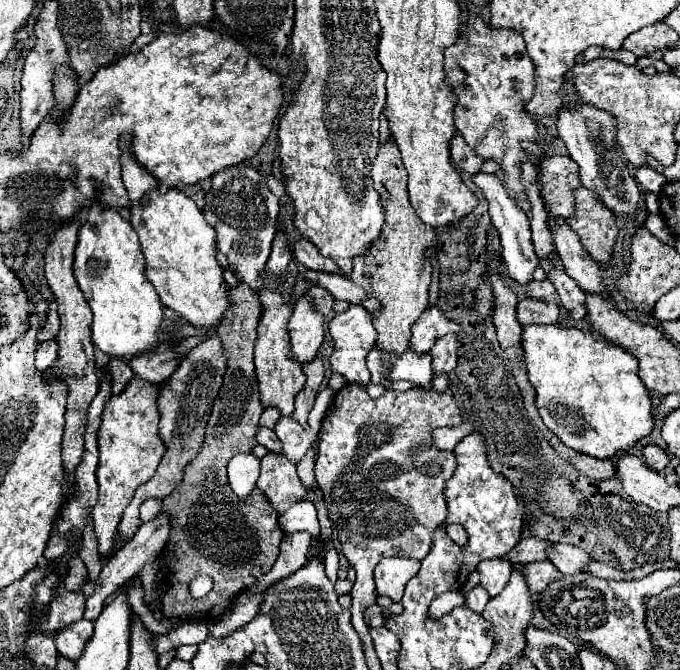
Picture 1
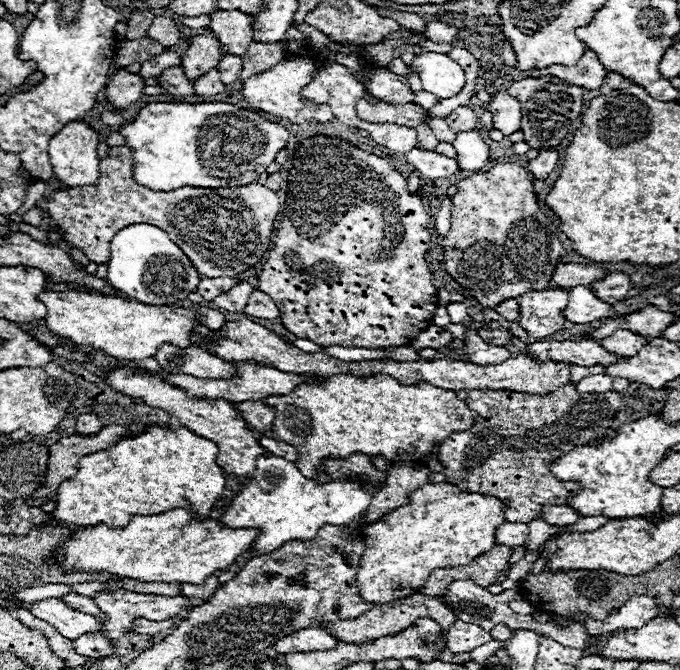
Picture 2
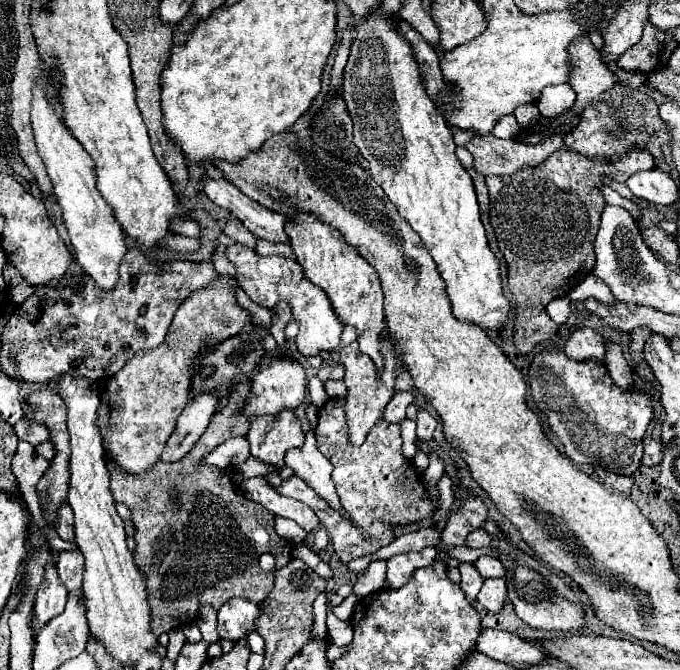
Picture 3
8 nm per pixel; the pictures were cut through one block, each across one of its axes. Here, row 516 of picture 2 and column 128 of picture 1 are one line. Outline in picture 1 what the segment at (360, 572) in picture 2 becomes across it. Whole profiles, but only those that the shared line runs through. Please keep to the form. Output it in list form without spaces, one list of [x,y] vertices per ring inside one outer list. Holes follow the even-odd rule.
[[[134,376],[122,394],[112,396],[102,412],[102,422],[98,428],[98,468],[96,468],[96,482],[98,482],[98,500],[92,508],[94,518],[94,532],[100,542],[100,556],[106,558],[112,544],[114,534],[118,532],[118,522],[122,518],[124,508],[130,504],[136,488],[152,478],[156,472],[166,446],[158,434],[158,400],[160,384],[150,384],[138,376]]]

